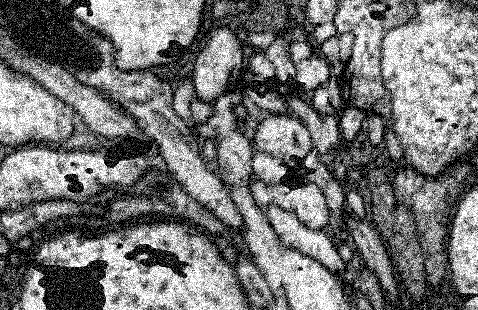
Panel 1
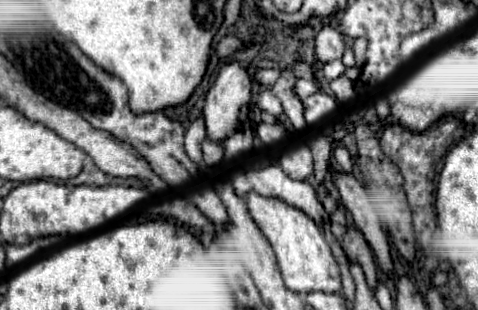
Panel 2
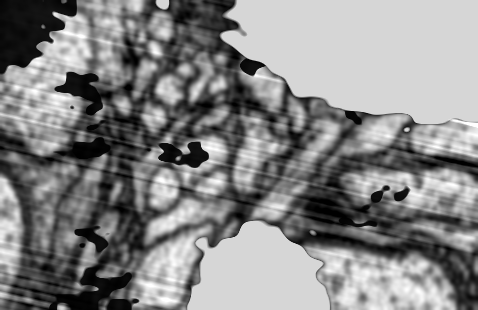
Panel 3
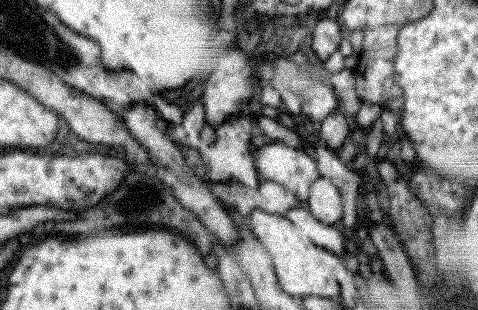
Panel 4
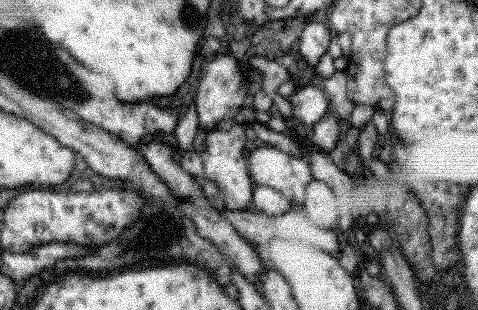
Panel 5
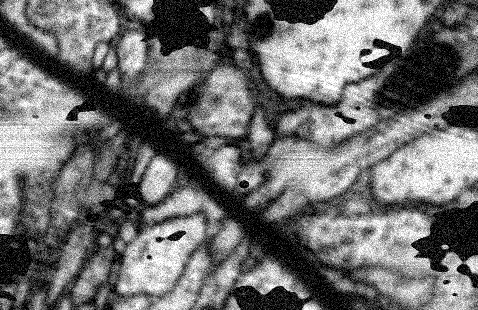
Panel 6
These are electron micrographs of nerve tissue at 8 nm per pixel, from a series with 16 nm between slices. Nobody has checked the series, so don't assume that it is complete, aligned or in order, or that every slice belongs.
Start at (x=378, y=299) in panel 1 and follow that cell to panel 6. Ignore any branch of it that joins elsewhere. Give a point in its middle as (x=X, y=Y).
(x=97, y=269)

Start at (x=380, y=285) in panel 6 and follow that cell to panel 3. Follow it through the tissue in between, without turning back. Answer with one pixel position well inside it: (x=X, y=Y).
(x=466, y=241)

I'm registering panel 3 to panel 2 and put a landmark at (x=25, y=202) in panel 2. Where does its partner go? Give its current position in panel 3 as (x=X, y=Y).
(x=460, y=188)

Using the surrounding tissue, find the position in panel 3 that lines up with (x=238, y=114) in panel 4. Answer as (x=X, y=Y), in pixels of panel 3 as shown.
(x=250, y=102)

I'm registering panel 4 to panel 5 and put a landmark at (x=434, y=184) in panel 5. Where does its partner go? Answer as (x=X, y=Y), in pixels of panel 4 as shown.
(x=439, y=185)

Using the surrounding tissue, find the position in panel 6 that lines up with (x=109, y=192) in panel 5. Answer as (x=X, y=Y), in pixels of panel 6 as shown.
(x=325, y=216)

